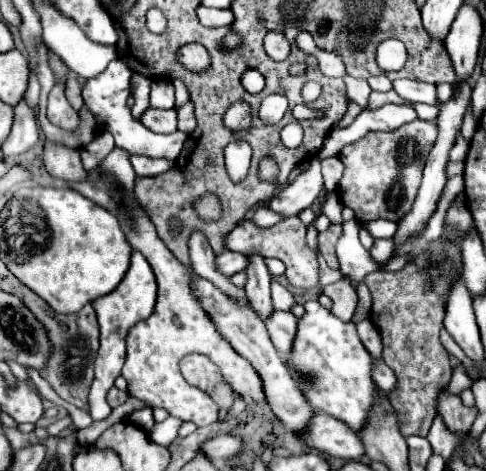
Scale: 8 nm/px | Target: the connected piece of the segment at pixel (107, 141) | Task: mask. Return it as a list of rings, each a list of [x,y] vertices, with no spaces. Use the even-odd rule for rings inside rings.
[[[103,131],[100,136],[81,150],[84,169],[86,171],[94,169],[114,148],[113,136],[109,132]]]

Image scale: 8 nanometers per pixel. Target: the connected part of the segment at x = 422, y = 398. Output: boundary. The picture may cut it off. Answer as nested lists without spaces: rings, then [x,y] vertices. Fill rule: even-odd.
[[[440,236],[428,244],[424,254],[412,258],[402,270],[372,272],[366,276],[366,284],[374,300],[370,320],[382,334],[384,362],[394,370],[400,382],[388,400],[398,414],[398,428],[404,436],[428,434],[436,416],[438,394],[450,382],[450,356],[440,344],[440,330],[450,288],[460,278],[460,272],[460,246],[446,236]]]

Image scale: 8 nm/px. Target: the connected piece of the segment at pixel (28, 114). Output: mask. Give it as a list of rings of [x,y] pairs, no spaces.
[[[22,98],[14,106],[12,132],[6,138],[6,142],[2,144],[4,156],[10,158],[10,156],[24,154],[38,142],[38,136],[40,136],[40,132],[38,132],[38,124],[36,124],[36,112],[32,106],[28,106],[26,98]]]

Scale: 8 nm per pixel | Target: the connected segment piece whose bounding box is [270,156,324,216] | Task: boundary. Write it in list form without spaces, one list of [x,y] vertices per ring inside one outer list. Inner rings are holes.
[[[314,156],[310,160],[310,168],[306,172],[302,172],[292,184],[288,184],[270,204],[270,210],[280,212],[284,216],[292,216],[302,212],[304,208],[310,208],[314,204],[314,200],[320,196],[324,186],[324,178],[322,178],[322,166],[320,166],[320,158]]]

